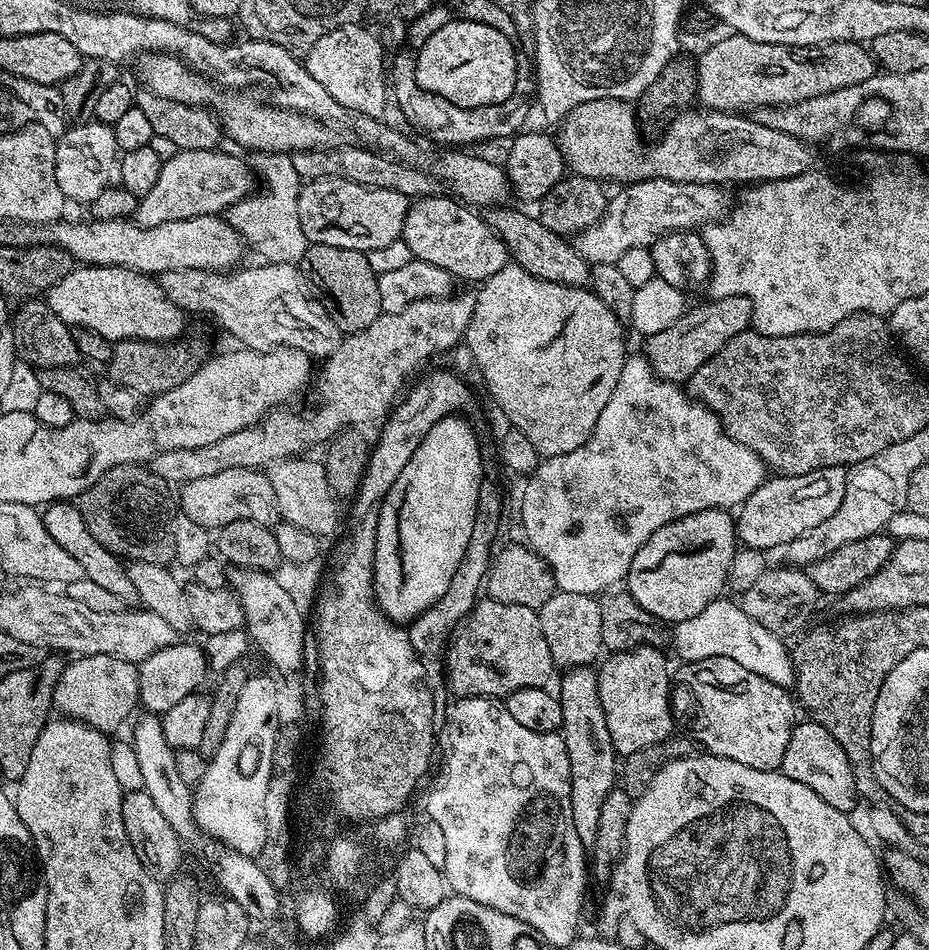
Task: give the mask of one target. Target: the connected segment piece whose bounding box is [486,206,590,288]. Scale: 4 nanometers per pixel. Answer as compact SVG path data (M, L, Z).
M497 206L487 213L488 225L498 233L508 248L508 255L515 263L522 266L530 274L542 278L546 282L558 282L575 288L585 287L589 283L589 269L582 258L572 248L565 237L554 234L554 230L546 230L535 215L527 216L516 208Z

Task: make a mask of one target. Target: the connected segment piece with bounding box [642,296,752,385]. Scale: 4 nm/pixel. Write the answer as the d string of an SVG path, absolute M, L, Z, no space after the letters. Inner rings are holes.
M731 296L730 298L708 298L705 304L689 307L667 330L659 334L650 334L643 341L642 355L648 359L652 372L672 384L683 385L702 366L702 362L710 362L730 338L749 331L752 328L752 307L746 298Z

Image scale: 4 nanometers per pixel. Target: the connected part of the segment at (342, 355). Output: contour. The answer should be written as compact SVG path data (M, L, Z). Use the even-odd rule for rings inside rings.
M457 291L451 296L430 298L422 302L414 302L401 312L381 314L366 330L347 333L341 339L338 350L319 365L314 376L316 388L316 405L309 412L284 412L288 410L273 410L260 421L248 428L238 430L234 434L226 434L218 438L218 442L210 442L210 446L200 446L198 450L166 450L150 461L150 471L158 478L165 480L171 486L183 486L195 482L198 478L207 478L213 474L222 474L222 470L235 468L267 469L277 464L279 460L290 460L301 454L308 454L311 448L327 445L333 437L339 436L345 430L351 429L351 424L361 424L364 428L379 429L392 414L394 405L401 399L408 375L415 368L420 368L431 356L439 352L448 352L457 343L463 341L466 330L470 326L470 317L474 315L475 295L471 291Z

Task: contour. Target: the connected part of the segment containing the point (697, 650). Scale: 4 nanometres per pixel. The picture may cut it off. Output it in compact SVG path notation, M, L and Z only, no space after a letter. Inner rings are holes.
M721 598L710 602L702 614L686 618L686 622L675 625L671 632L672 644L681 661L731 658L738 662L738 666L750 670L750 674L758 674L783 688L791 689L796 683L789 645L784 645L787 643L781 637L770 634L766 626L758 626L758 622L754 622L735 599Z

